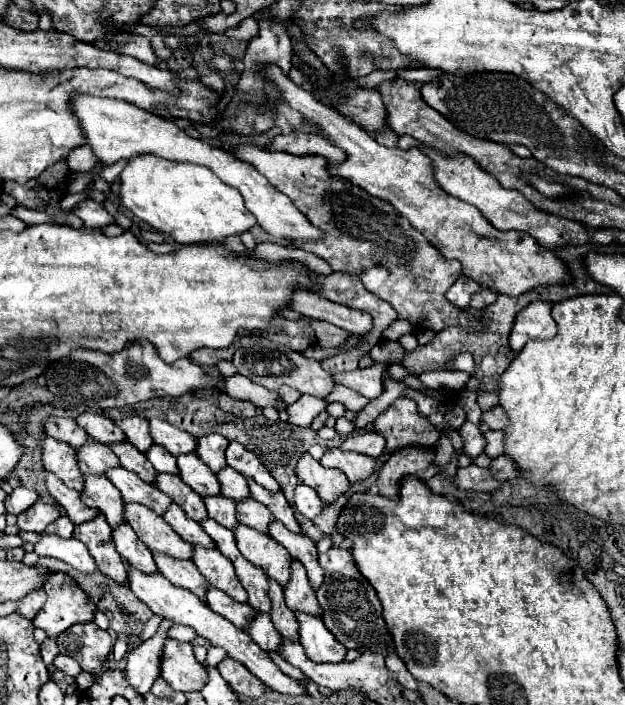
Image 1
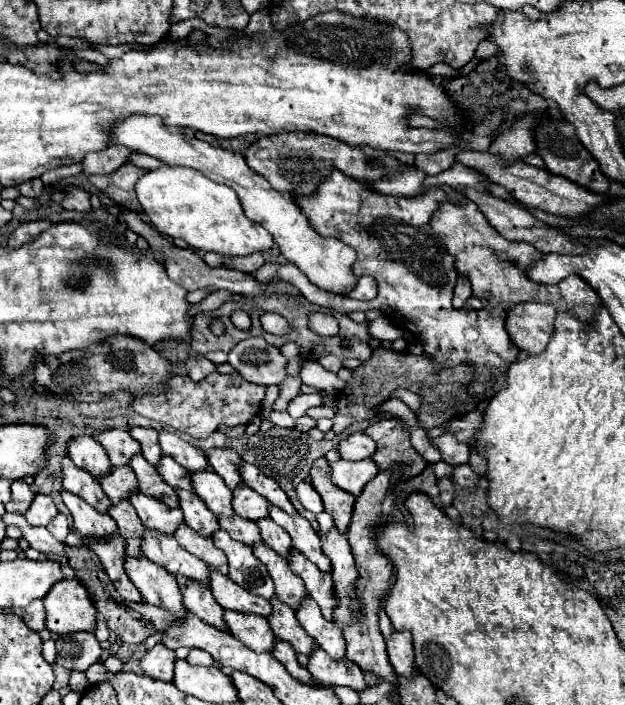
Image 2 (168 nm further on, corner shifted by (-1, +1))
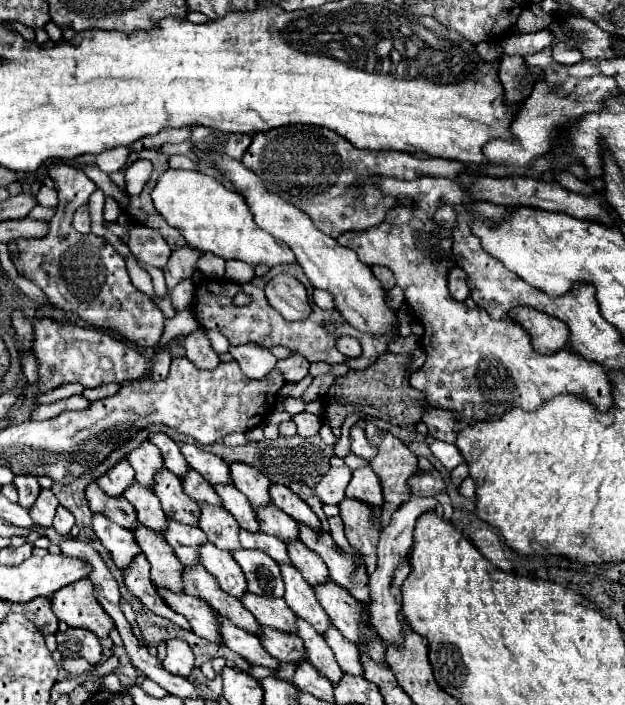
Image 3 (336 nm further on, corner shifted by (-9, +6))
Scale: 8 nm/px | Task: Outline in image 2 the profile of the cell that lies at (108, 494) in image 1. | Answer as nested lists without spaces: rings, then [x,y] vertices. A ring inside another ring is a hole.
[[[128,501],[112,505],[108,515],[118,523],[118,531],[126,541],[128,555],[134,559],[140,559],[142,555],[142,537],[144,537],[144,525],[140,523],[136,511],[130,507]]]

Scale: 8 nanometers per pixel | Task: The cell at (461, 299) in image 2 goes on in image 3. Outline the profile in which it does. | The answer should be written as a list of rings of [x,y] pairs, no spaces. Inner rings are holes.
[[[452,268],[450,270],[448,288],[450,288],[450,294],[460,302],[464,302],[470,296],[470,286],[466,282],[466,274],[464,274],[462,268]]]

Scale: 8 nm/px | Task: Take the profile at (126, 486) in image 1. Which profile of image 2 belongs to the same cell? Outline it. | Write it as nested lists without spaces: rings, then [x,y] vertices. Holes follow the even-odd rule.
[[[138,493],[132,497],[130,503],[136,509],[144,527],[158,531],[162,535],[174,535],[178,525],[184,523],[180,509],[172,509],[166,503],[160,503],[158,499],[152,499],[148,495]]]

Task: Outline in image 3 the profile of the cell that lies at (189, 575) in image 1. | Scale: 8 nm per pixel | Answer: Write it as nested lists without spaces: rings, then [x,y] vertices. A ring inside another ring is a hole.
[[[214,610],[216,622],[220,622],[220,636],[222,642],[234,650],[236,654],[240,654],[242,658],[246,658],[252,666],[266,666],[266,668],[278,668],[280,662],[276,662],[276,658],[272,658],[260,644],[260,640],[254,634],[248,634],[246,630],[240,630],[234,622],[230,622],[228,618],[224,618],[224,614],[218,614]]]

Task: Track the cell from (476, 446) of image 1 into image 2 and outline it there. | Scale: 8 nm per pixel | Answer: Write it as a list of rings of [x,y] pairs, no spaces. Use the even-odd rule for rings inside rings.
[[[440,435],[440,437],[432,439],[432,445],[440,449],[442,461],[446,461],[448,465],[464,465],[464,463],[468,463],[470,447],[464,445],[464,443],[456,443],[456,439],[452,439],[452,435]]]

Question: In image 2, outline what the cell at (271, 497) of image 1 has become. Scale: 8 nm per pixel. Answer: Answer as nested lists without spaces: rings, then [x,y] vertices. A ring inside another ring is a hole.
[[[270,507],[270,517],[282,529],[288,531],[288,535],[294,541],[294,547],[306,559],[310,559],[322,573],[330,573],[332,571],[332,565],[328,561],[328,557],[322,553],[322,547],[320,547],[320,541],[318,541],[318,533],[312,529],[312,525],[308,523],[308,519],[302,519],[300,515],[292,517],[292,515],[280,511],[278,507]]]

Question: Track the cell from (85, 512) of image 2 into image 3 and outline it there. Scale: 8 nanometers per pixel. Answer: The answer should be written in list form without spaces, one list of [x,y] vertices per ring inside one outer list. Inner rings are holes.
[[[100,512],[92,514],[92,530],[100,538],[102,546],[110,552],[110,556],[118,568],[128,568],[132,558],[140,552],[140,548],[134,540],[134,534],[128,528],[114,524],[110,518],[106,518]]]

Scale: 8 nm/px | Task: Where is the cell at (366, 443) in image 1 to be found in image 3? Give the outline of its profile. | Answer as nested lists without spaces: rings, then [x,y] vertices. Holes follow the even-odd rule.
[[[352,426],[350,428],[350,442],[352,442],[352,454],[364,458],[364,460],[372,460],[376,456],[376,448],[370,444],[370,440],[364,434],[362,426]]]

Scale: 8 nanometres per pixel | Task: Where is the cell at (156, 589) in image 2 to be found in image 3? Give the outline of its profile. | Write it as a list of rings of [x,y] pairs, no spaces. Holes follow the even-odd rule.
[[[156,586],[158,588],[158,594],[164,598],[164,602],[178,614],[182,614],[192,630],[206,638],[206,640],[212,640],[212,642],[218,642],[220,640],[220,632],[218,632],[218,624],[216,620],[212,618],[212,608],[202,600],[202,598],[192,598],[190,594],[184,594],[184,592],[170,592],[168,588],[164,586]]]

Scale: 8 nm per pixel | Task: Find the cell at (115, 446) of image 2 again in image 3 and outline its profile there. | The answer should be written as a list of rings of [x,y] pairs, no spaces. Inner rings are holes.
[[[144,440],[138,448],[128,452],[128,462],[136,470],[136,480],[144,486],[152,486],[154,474],[162,468],[162,454],[150,440]]]

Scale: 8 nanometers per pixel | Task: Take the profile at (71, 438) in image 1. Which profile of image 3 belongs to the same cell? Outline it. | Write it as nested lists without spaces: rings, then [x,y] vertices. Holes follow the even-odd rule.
[[[122,458],[120,462],[116,462],[104,476],[100,476],[96,480],[96,484],[108,494],[108,496],[122,496],[122,492],[132,484],[134,480],[134,470],[132,466],[126,462],[126,458]]]

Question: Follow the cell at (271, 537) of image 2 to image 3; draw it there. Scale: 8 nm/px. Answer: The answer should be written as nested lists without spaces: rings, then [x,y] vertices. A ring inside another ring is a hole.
[[[296,538],[296,542],[288,542],[286,546],[288,546],[290,562],[302,572],[302,576],[312,586],[318,582],[324,582],[328,578],[328,568],[324,566],[324,560],[314,550],[304,546],[304,542],[300,542],[300,538]]]

